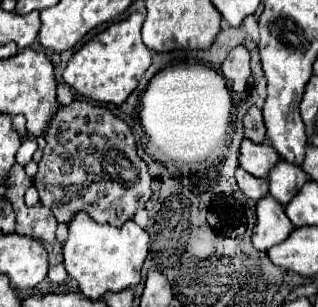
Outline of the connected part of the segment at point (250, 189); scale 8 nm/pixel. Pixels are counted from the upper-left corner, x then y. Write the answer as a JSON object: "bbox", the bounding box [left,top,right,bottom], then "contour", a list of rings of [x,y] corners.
{"bbox":[235,168,269,202],"contour":[[[237,168],[237,170],[235,170],[235,180],[237,180],[237,186],[241,188],[241,192],[243,192],[247,198],[255,200],[255,202],[269,194],[267,178],[255,178],[255,176],[249,176],[243,168]]]}

